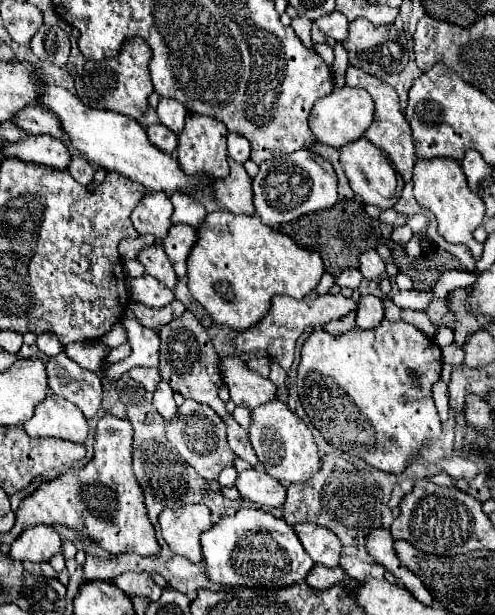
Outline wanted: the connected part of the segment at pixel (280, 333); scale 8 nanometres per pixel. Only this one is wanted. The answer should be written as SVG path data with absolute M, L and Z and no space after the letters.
M312 294L312 296L306 296L302 300L294 300L290 296L274 296L272 298L272 306L270 306L266 318L262 318L262 322L258 322L258 326L250 326L250 330L238 332L238 336L234 338L232 346L238 352L258 352L258 350L264 350L284 370L290 370L292 360L294 360L292 350L296 348L298 336L306 328L322 328L326 322L338 320L338 318L346 316L350 310L356 310L356 308L358 308L358 304L352 298L344 298L342 294L324 294L324 296Z

